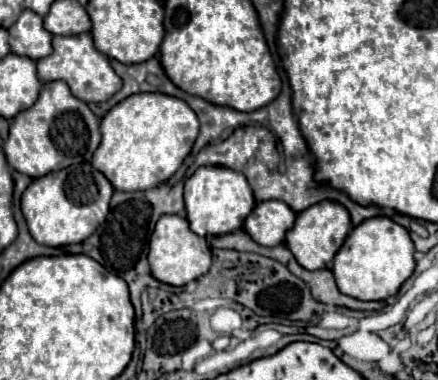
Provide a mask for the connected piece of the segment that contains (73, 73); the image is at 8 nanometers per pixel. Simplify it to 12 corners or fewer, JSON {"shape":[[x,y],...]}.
{"shape":[[90,32],[54,36],[36,62],[42,82],[72,96],[104,102],[122,88]]}

